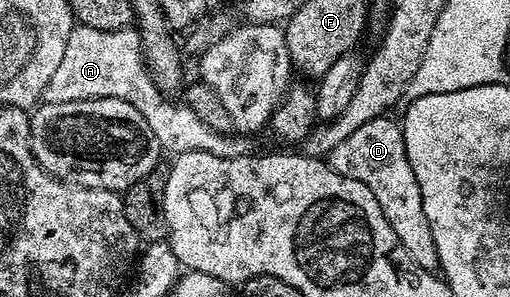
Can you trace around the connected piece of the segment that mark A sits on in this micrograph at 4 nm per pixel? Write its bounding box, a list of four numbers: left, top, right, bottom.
[42,25,250,157]

